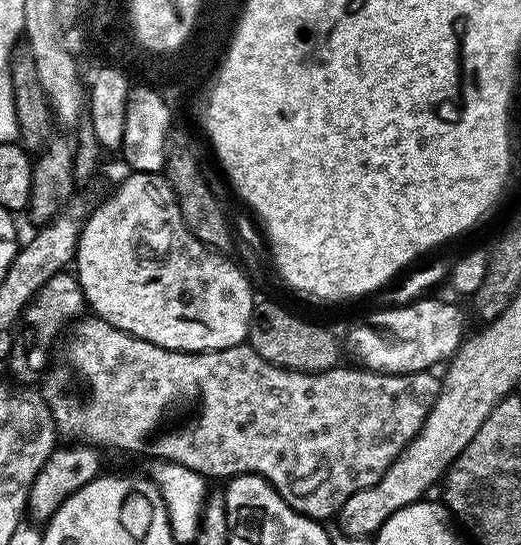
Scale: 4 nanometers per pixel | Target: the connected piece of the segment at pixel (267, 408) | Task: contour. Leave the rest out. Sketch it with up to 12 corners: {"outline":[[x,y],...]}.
{"outline":[[80,319],[55,431],[332,519],[441,380]]}

